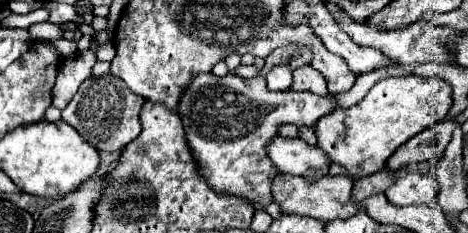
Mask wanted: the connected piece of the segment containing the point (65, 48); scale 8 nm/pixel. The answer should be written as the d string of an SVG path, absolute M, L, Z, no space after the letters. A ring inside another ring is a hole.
M60 39L60 41L54 41L54 45L56 45L58 53L64 57L72 57L74 53L78 53L78 41L74 41L74 39Z

